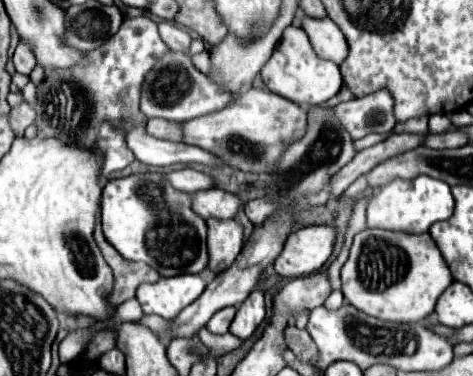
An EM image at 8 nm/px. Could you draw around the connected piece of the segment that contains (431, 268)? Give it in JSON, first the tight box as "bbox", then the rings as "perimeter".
{"bbox":[342,228,452,322],"perimeter":[[[366,228],[354,236],[350,258],[342,266],[342,294],[360,312],[388,322],[424,320],[438,296],[452,284],[438,246],[430,234],[406,234]]]}

